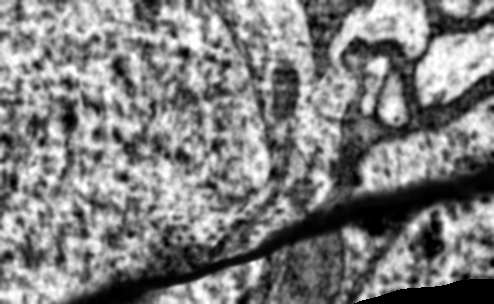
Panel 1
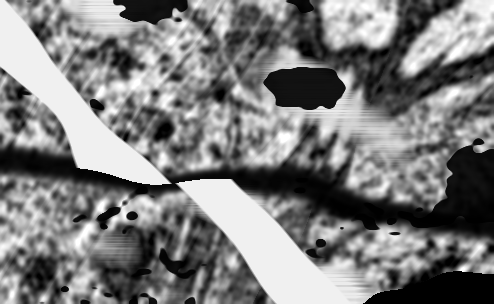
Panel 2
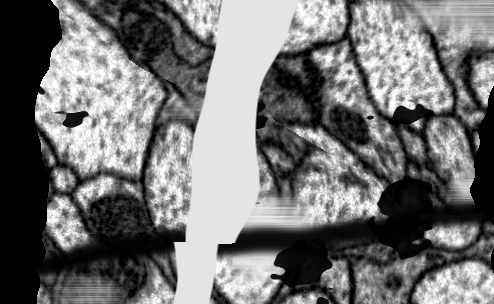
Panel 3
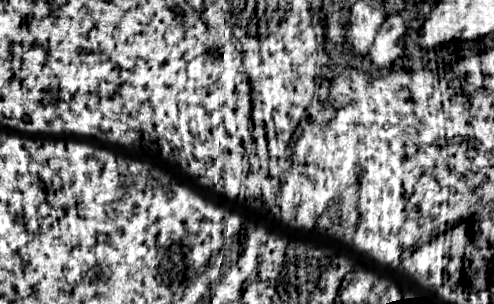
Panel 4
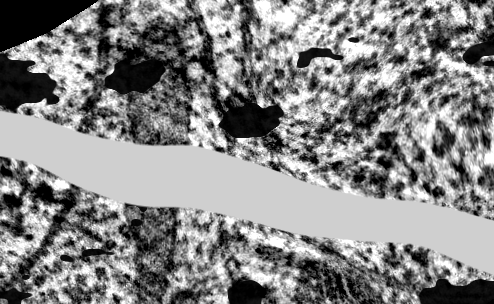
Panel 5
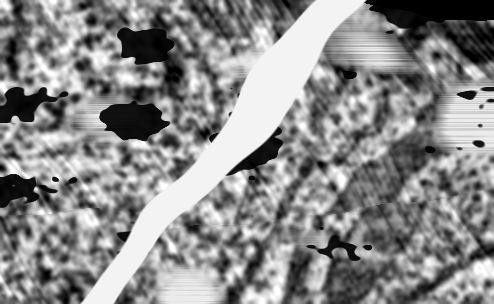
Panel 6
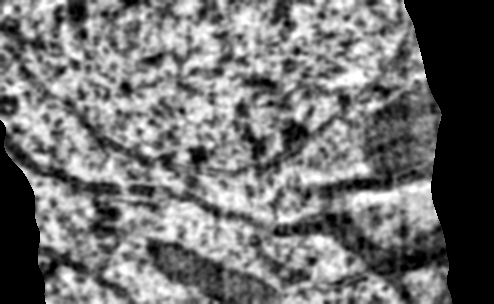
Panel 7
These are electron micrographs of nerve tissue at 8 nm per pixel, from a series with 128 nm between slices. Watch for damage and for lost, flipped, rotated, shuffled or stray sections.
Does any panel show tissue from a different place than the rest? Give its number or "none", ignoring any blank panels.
3

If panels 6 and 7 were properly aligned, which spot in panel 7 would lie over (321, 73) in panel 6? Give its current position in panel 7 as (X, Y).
(356, 226)

